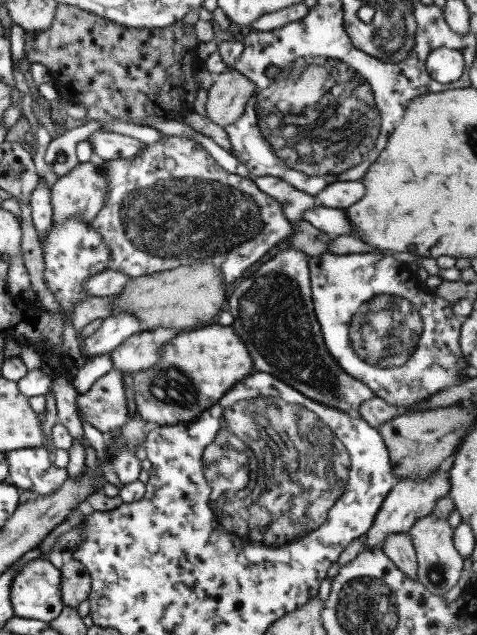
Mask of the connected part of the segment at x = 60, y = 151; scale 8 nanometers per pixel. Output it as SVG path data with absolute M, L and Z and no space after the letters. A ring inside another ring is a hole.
M87 120L83 125L69 129L56 138L51 139L43 157L47 168L57 177L67 174L78 163L77 157L75 157L77 142L86 140L89 133L100 129L102 124L103 122L100 121Z

